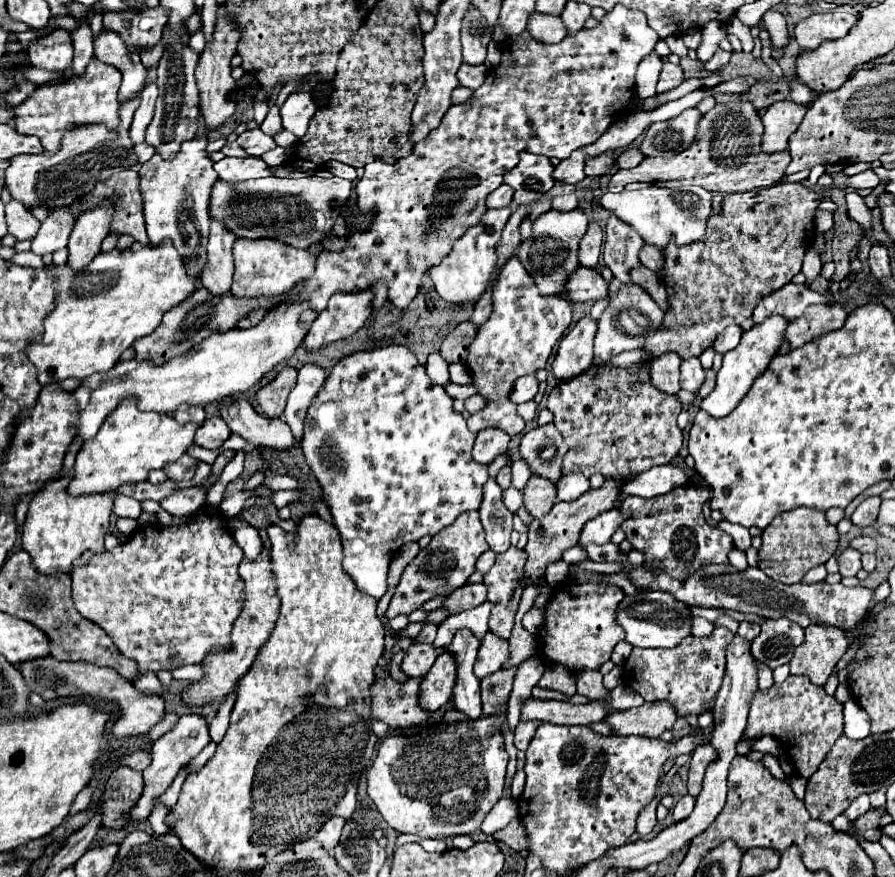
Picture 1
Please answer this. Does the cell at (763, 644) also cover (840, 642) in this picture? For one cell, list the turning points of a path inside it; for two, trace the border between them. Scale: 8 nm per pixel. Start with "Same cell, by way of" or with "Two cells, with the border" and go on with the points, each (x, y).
Two cells, with the border (789, 663), (791, 661), (791, 658), (793, 658), (795, 650), (799, 646), (802, 646), (802, 643), (805, 643), (804, 629)

